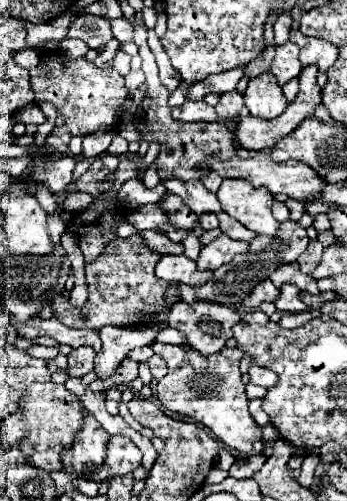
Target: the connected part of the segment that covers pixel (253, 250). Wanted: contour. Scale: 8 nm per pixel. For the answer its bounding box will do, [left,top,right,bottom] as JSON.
[195,220,309,306]

